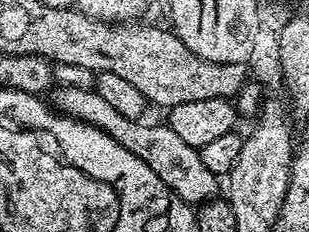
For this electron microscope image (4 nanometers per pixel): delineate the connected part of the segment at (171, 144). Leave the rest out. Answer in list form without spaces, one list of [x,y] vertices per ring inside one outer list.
[[[67,86],[56,87],[51,94],[51,104],[58,113],[74,121],[91,124],[100,133],[107,134],[123,145],[129,155],[135,155],[161,180],[170,193],[179,195],[182,202],[202,204],[218,195],[218,175],[208,171],[203,165],[201,153],[184,143],[168,124],[145,124],[143,120],[122,116],[96,89],[81,89]]]

